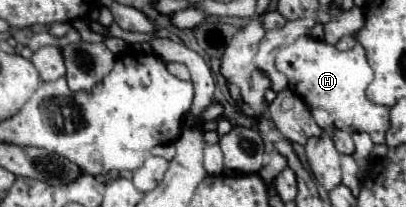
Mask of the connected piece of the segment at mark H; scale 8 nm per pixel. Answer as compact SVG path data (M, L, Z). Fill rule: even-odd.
M310 36L298 38L294 44L282 48L276 56L276 68L288 78L288 86L310 108L324 108L336 118L336 128L344 132L368 132L374 144L384 142L388 130L388 108L370 102L364 96L366 86L372 82L372 68L366 62L364 48L356 44L352 50L340 52L336 46L314 40Z

